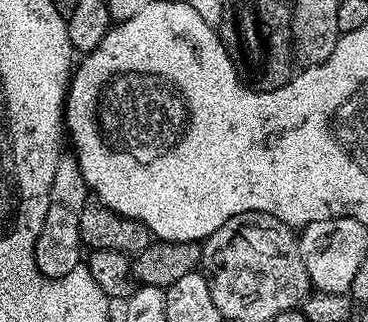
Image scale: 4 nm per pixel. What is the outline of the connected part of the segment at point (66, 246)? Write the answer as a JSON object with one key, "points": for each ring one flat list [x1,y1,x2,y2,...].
{"points":[[61,155,58,170,54,170,54,182,50,186,50,198,48,199,42,234,38,234,38,242,36,243,36,269,46,278,57,280,70,274,70,270,81,267,80,219,82,218,82,210,89,200,90,193,82,178,82,170,78,166,75,155]]}

